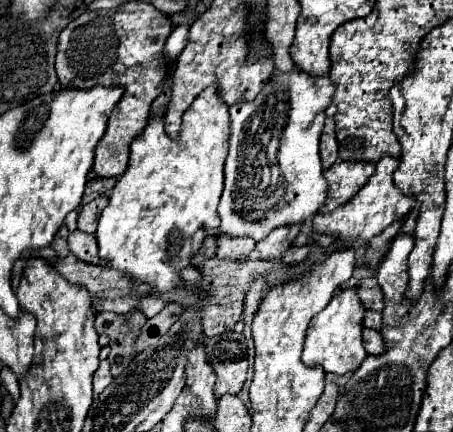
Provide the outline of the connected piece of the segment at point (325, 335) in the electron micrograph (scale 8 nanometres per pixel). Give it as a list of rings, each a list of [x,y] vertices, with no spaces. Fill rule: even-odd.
[[[346,289],[340,295],[336,295],[326,305],[326,309],[320,311],[310,321],[306,341],[304,341],[302,363],[314,367],[320,365],[326,373],[334,373],[334,375],[356,371],[362,359],[366,357],[366,351],[362,347],[362,313],[364,313],[364,305],[356,297],[356,289]]]

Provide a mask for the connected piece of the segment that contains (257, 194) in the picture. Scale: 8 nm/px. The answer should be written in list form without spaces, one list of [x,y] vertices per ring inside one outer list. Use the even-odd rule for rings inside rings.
[[[276,71],[264,89],[258,93],[258,97],[250,103],[236,103],[230,107],[230,137],[228,137],[228,155],[224,161],[224,193],[218,205],[220,213],[220,225],[216,227],[216,233],[224,231],[224,235],[232,237],[252,237],[254,241],[264,239],[268,231],[274,231],[276,227],[290,227],[296,223],[308,223],[312,221],[320,207],[326,201],[326,179],[322,175],[322,163],[318,155],[318,139],[324,127],[324,109],[330,105],[330,97],[334,93],[332,81],[324,77],[312,77],[304,71],[290,71],[280,73]],[[262,125],[274,125],[274,129],[280,133],[280,149],[276,157],[276,171],[272,171],[272,165],[266,157],[268,137],[264,137]]]

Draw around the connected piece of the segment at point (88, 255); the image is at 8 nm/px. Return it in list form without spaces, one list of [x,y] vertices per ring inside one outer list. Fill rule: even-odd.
[[[72,231],[68,235],[68,247],[70,251],[86,263],[92,265],[100,265],[102,259],[98,257],[98,245],[96,245],[96,237],[92,233],[82,233],[82,231]]]

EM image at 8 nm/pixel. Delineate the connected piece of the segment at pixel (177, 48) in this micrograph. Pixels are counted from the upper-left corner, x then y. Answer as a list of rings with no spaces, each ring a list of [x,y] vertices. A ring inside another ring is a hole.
[[[180,25],[170,33],[170,37],[164,45],[168,59],[176,59],[180,55],[180,51],[184,49],[184,43],[186,43],[186,35],[188,35],[188,25]]]

